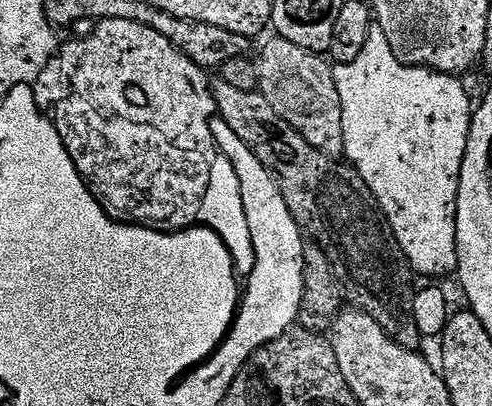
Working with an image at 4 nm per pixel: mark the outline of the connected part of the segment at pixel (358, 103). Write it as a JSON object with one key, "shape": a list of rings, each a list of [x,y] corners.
{"shape":[[[377,27],[369,31],[361,55],[353,63],[335,65],[335,82],[341,95],[341,123],[345,131],[346,160],[373,191],[387,221],[393,228],[412,270],[427,277],[451,276],[458,270],[456,253],[456,205],[460,189],[461,163],[465,159],[471,126],[473,100],[458,76],[402,65],[389,47],[389,39]]]}

